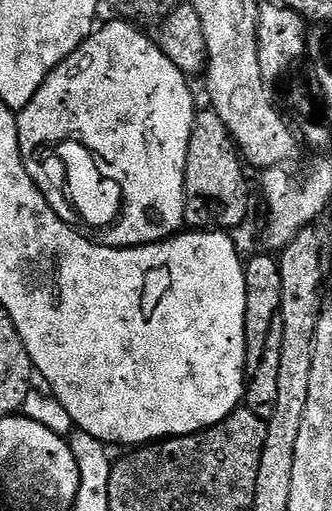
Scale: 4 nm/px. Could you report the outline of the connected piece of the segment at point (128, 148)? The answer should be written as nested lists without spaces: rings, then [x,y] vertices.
[[[116,20],[117,22],[109,22],[105,27],[94,29],[89,35],[89,39],[81,45],[75,52],[71,52],[71,56],[67,56],[67,60],[63,60],[50,72],[47,80],[43,80],[43,84],[39,88],[39,92],[35,92],[35,96],[31,100],[31,104],[27,104],[27,108],[23,108],[17,114],[17,131],[19,132],[19,148],[21,149],[21,159],[27,168],[27,172],[32,178],[40,179],[41,170],[32,159],[33,150],[37,149],[38,143],[47,142],[47,140],[59,140],[59,138],[68,137],[67,143],[80,144],[81,148],[93,148],[101,154],[101,158],[105,158],[105,173],[113,175],[114,178],[120,179],[122,186],[125,188],[125,194],[128,199],[128,209],[125,210],[125,219],[121,222],[121,226],[117,226],[110,236],[111,248],[119,248],[125,250],[129,246],[150,246],[156,242],[162,242],[168,238],[173,238],[186,229],[185,221],[185,165],[187,164],[187,148],[191,140],[191,132],[193,131],[193,121],[197,119],[199,109],[198,103],[193,103],[193,90],[189,87],[190,79],[181,73],[179,68],[175,68],[165,53],[157,46],[156,41],[152,37],[149,38],[141,30],[136,30],[134,23],[129,20]]]

